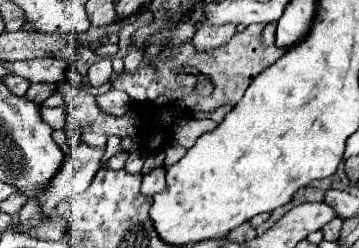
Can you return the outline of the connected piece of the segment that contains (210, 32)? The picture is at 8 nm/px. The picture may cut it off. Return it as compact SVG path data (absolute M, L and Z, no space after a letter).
M222 25L222 27L202 27L194 37L192 43L198 51L210 51L214 47L222 47L222 43L228 43L230 37L236 33L234 25Z

